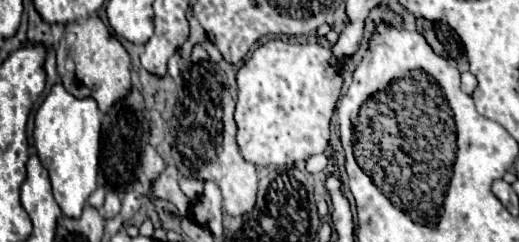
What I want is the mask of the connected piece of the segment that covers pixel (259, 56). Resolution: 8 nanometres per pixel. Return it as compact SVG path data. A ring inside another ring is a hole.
M280 37L268 39L262 43L240 67L236 75L238 83L238 99L236 99L236 125L238 125L238 149L242 157L252 165L264 167L284 167L294 165L298 161L306 161L312 155L324 153L330 141L330 119L334 115L336 101L340 97L344 75L342 69L350 63L350 57L340 57L340 65L332 65L332 49L330 45L320 43L304 43L294 45L282 41Z

